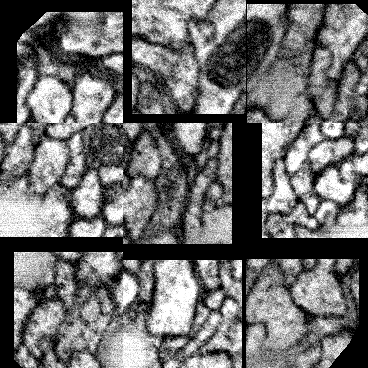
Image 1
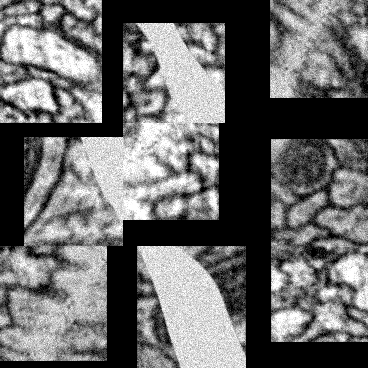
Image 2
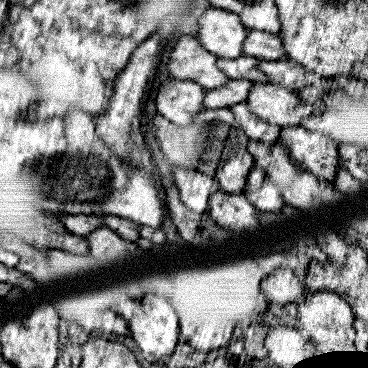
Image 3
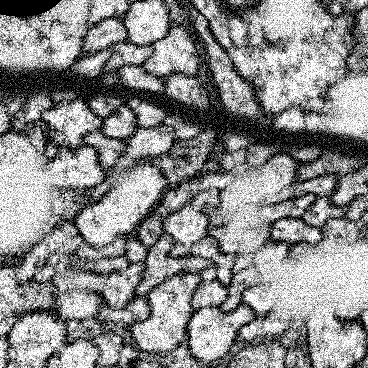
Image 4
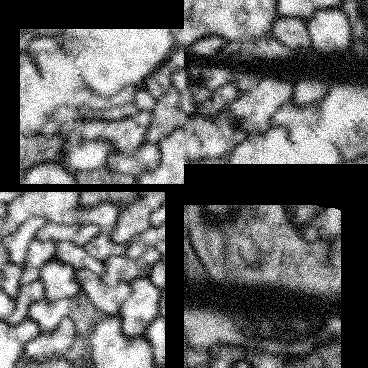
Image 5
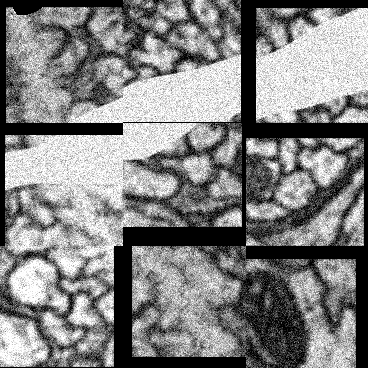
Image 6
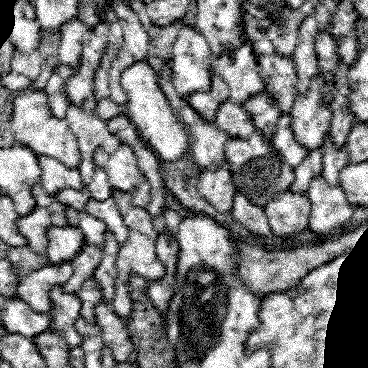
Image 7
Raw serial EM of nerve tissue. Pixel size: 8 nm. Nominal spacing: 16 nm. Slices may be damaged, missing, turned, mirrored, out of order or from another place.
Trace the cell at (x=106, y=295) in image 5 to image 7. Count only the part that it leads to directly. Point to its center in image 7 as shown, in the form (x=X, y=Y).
(x=34, y=287)

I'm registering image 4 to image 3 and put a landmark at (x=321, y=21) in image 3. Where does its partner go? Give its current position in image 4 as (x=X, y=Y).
(x=44, y=32)

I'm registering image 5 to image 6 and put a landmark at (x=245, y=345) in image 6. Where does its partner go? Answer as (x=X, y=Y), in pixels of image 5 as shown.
(x=116, y=196)

